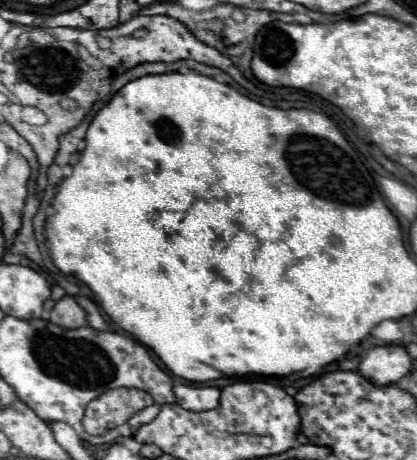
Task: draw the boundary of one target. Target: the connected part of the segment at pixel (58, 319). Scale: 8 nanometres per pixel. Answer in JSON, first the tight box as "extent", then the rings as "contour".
{"extent":[50,295,88,329],"contour":[[[70,295],[62,297],[54,305],[54,309],[50,311],[50,321],[58,327],[64,327],[64,329],[80,329],[80,327],[88,325],[84,309]]]}

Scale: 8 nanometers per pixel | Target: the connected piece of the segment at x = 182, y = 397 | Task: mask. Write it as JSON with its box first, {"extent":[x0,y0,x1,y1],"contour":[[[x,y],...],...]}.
{"extent":[174,385,220,411],"contour":[[[176,385],[174,395],[176,395],[176,403],[188,411],[210,411],[218,407],[220,389],[218,387]]]}

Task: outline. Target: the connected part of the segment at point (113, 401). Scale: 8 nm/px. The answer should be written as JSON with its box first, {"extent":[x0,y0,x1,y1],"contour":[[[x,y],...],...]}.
{"extent":[82,389,154,435],"contour":[[[138,389],[106,391],[88,405],[82,423],[90,435],[100,435],[106,429],[124,425],[132,415],[148,405],[154,405],[152,397]]]}

